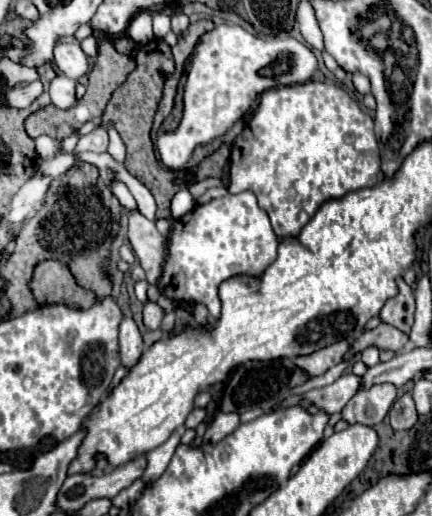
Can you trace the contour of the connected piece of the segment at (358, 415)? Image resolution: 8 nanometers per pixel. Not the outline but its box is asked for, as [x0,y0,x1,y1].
[341,382,397,426]

